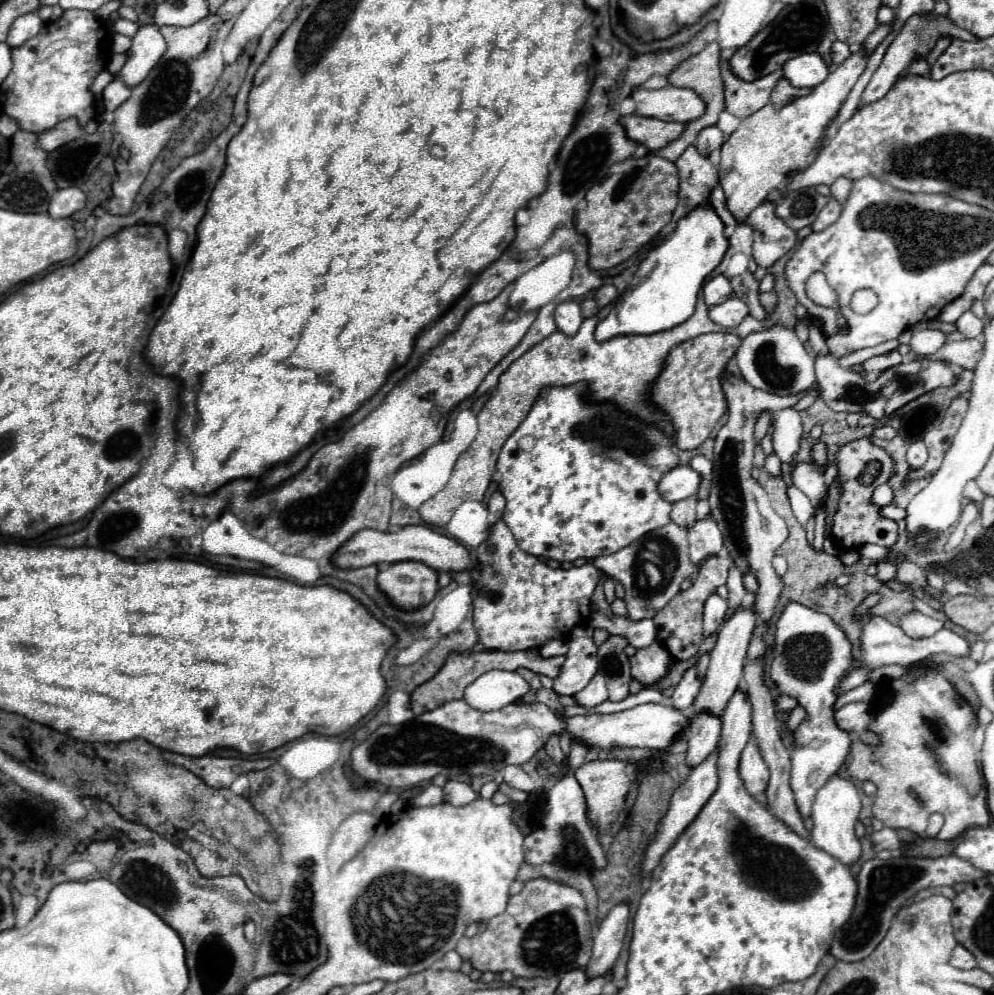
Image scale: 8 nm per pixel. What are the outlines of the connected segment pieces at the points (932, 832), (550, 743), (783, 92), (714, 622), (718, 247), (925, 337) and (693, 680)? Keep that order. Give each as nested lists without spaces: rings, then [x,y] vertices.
[[[933,814],[931,816],[931,822],[929,822],[925,834],[921,834],[921,838],[937,838],[941,826],[943,826],[943,816],[941,814]]]
[[[551,736],[551,738],[547,740],[545,750],[547,750],[547,756],[549,756],[549,760],[551,760],[553,764],[561,764],[561,762],[565,760],[565,756],[563,756],[563,752],[561,752],[561,748],[559,748],[559,738],[557,738],[557,736]]]
[[[781,78],[771,92],[771,104],[779,110],[785,104],[789,104],[789,100],[795,100],[797,96],[807,96],[809,92],[811,92],[809,88],[793,88],[785,78]]]
[[[717,594],[709,596],[705,602],[705,618],[703,618],[703,636],[711,636],[723,624],[727,612],[727,602],[721,600]]]
[[[705,202],[701,208],[693,208],[677,222],[677,228],[639,264],[627,286],[627,292],[623,292],[621,300],[615,304],[609,316],[599,322],[595,338],[603,342],[623,334],[655,334],[685,322],[695,312],[699,288],[703,286],[705,278],[719,266],[727,246],[729,240],[725,236],[725,224],[713,206]]]
[[[927,328],[927,330],[915,332],[913,338],[911,338],[911,342],[909,342],[909,346],[911,346],[911,350],[913,350],[917,356],[927,358],[927,356],[935,354],[935,352],[945,344],[945,340],[947,340],[947,336],[945,336],[941,330],[931,330],[931,328]]]
[[[695,668],[687,670],[685,676],[681,678],[681,682],[675,686],[675,692],[669,698],[671,706],[677,708],[677,710],[681,710],[681,712],[687,710],[687,708],[691,708],[697,692],[699,692],[699,688],[701,688],[701,680],[697,678],[697,670]]]

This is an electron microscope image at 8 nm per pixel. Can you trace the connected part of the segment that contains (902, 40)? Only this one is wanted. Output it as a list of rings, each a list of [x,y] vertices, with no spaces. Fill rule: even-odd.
[[[933,14],[909,18],[909,20],[905,22],[903,30],[901,30],[901,32],[897,34],[897,38],[893,40],[893,44],[887,48],[881,66],[879,66],[877,72],[873,74],[871,82],[867,84],[867,88],[865,88],[865,92],[863,92],[863,98],[861,98],[863,104],[871,104],[871,102],[883,98],[883,96],[889,92],[889,88],[893,86],[893,82],[897,80],[897,76],[911,64],[911,60],[913,60],[915,56],[927,56],[927,54],[933,50],[933,46],[935,46],[935,42],[937,42],[939,36],[953,36],[953,38],[959,38],[959,40],[977,40],[977,36],[973,36],[971,32],[965,32],[963,28],[955,26],[949,18],[935,18]]]

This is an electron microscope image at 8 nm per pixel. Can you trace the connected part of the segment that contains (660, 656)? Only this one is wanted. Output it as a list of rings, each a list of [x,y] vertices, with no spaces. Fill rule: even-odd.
[[[653,642],[647,648],[637,650],[631,658],[631,678],[641,684],[641,688],[649,688],[661,682],[671,670],[671,654],[663,648],[661,642]]]

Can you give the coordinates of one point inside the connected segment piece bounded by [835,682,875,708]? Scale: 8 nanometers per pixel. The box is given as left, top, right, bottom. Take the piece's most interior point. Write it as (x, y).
(864, 693)

